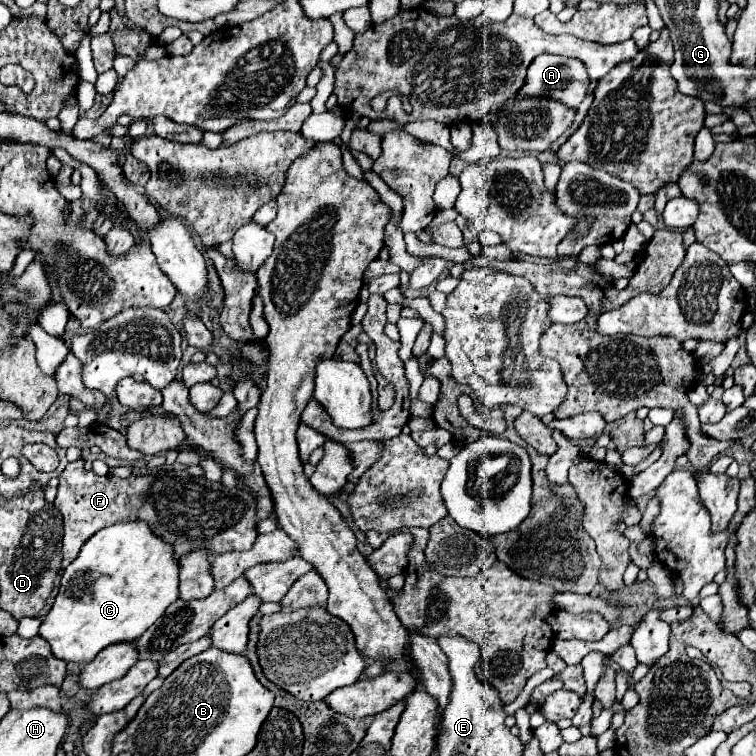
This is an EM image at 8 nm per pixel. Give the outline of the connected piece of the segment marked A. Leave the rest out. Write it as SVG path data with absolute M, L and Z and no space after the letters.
M539 55L535 57L535 61L531 61L529 69L527 69L527 77L525 77L525 83L523 83L523 89L519 89L519 93L511 95L507 101L495 105L487 119L489 121L495 121L503 107L515 103L515 101L523 101L527 97L547 97L547 99L553 99L553 101L559 101L571 109L577 109L581 105L581 101L585 99L587 95L587 87L589 87L589 77L587 77L587 69L585 65L579 61L579 59L573 59L573 57L563 57L563 55Z

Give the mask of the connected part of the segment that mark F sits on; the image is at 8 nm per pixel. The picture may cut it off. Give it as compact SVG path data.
M83 459L69 463L59 475L59 487L55 497L55 507L63 515L63 561L61 567L69 565L79 553L79 547L99 529L119 523L119 521L135 521L143 519L151 525L153 533L163 537L175 547L175 557L181 557L193 549L209 549L211 553L227 553L227 551L245 551L251 549L257 539L257 501L247 489L227 489L221 483L213 483L205 477L193 477L185 469L179 471L161 471L157 475L129 475L127 479L105 475L99 477L93 469L83 469Z

